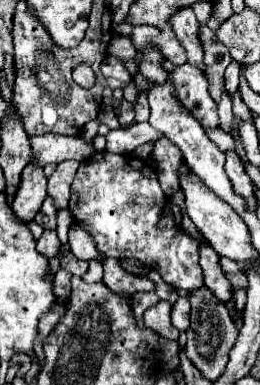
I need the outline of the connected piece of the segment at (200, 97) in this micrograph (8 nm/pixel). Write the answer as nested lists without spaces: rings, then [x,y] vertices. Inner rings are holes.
[[[185,62],[171,72],[171,80],[177,86],[179,100],[195,114],[205,130],[219,128],[217,104],[207,92],[207,78],[201,68]]]

